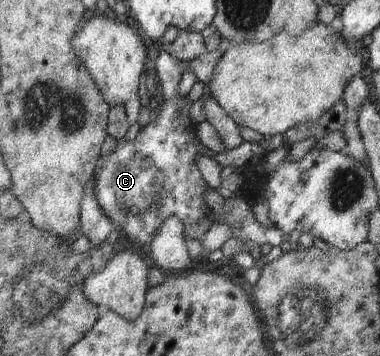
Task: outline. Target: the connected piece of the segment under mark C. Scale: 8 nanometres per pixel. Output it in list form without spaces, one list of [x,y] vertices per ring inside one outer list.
[[[165,49],[160,53],[156,75],[162,91],[162,110],[153,115],[135,140],[118,140],[115,148],[97,161],[93,173],[93,190],[101,196],[102,211],[120,231],[120,237],[126,235],[141,246],[151,243],[162,224],[172,216],[182,222],[185,239],[192,237],[200,242],[214,224],[204,197],[208,185],[195,162],[202,143],[190,131],[191,117],[185,111],[191,103],[186,96],[178,95],[182,69]]]

